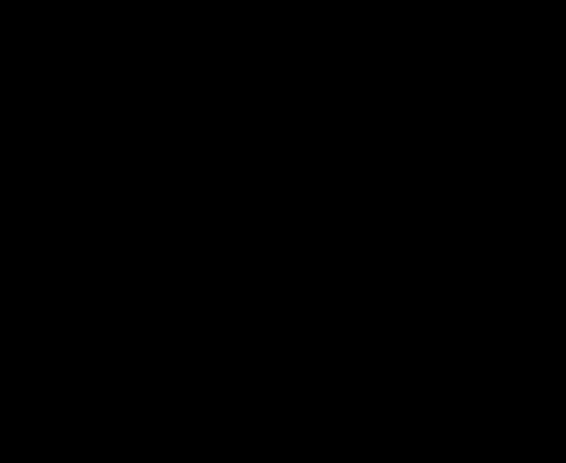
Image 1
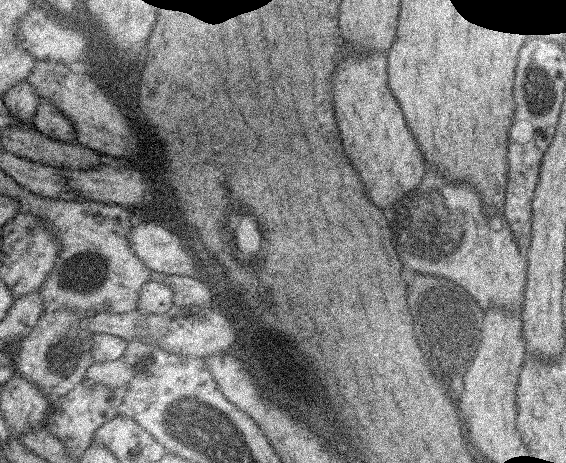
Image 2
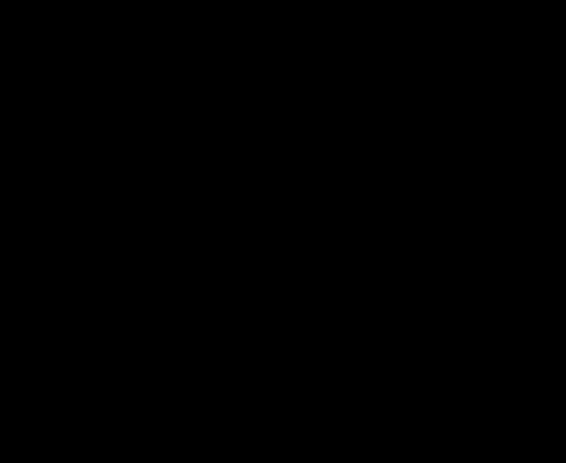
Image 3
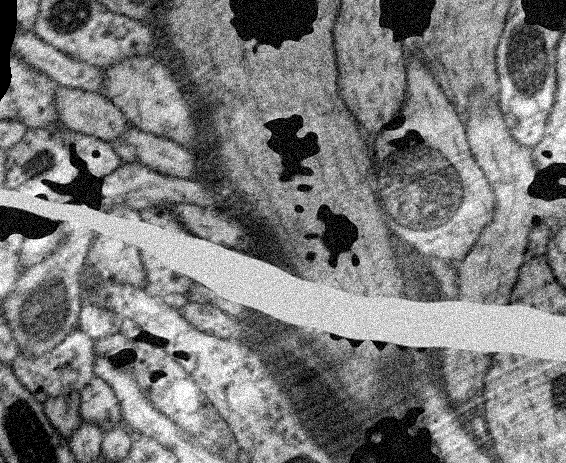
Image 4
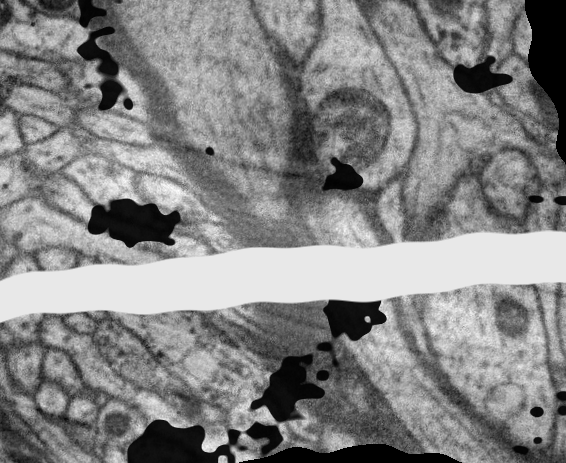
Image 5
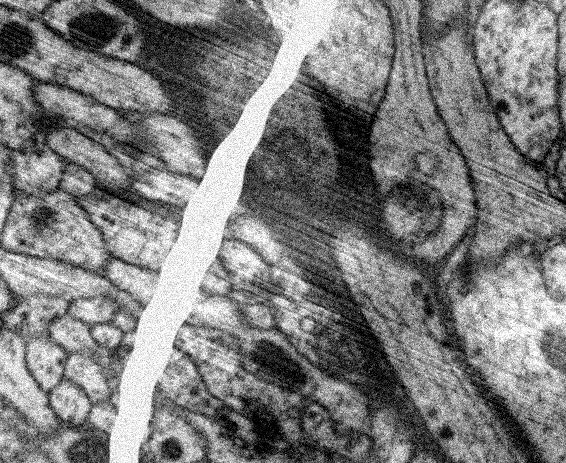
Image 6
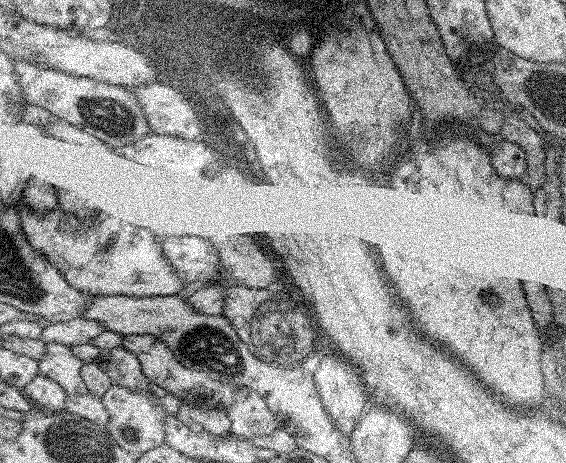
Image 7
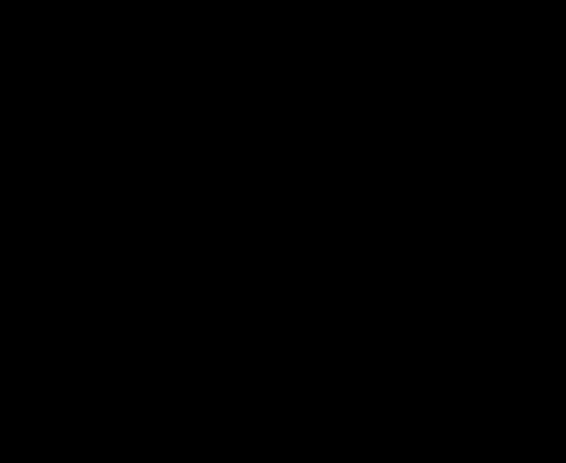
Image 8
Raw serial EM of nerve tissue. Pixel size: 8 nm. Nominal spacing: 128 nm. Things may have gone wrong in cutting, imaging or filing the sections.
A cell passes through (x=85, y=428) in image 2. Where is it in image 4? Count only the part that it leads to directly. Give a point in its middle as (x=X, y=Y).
(x=69, y=369)

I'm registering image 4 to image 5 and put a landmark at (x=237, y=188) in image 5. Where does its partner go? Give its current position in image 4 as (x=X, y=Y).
(x=302, y=221)

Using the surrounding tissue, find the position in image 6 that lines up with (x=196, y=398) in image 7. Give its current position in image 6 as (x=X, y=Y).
(x=251, y=408)

